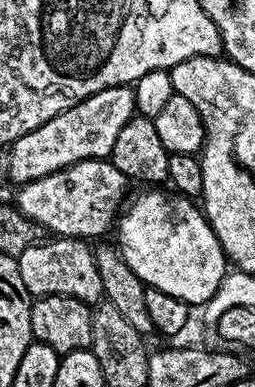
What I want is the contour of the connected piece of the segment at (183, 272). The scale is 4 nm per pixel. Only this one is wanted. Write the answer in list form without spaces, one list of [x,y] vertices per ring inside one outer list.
[[[164,189],[145,190],[145,195],[123,208],[118,219],[120,255],[147,288],[170,293],[170,297],[178,297],[189,305],[207,305],[226,274],[224,250],[203,210],[193,200],[160,190]]]

